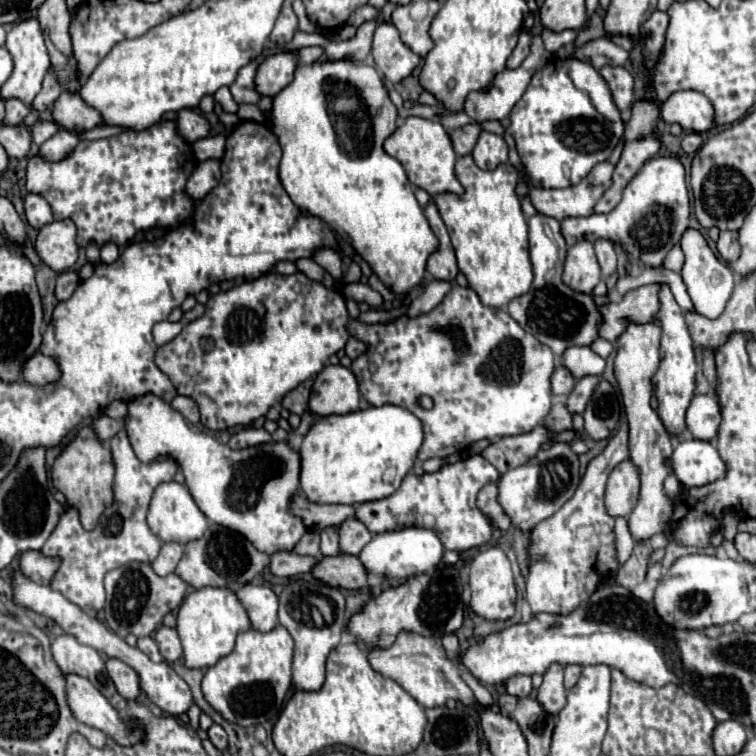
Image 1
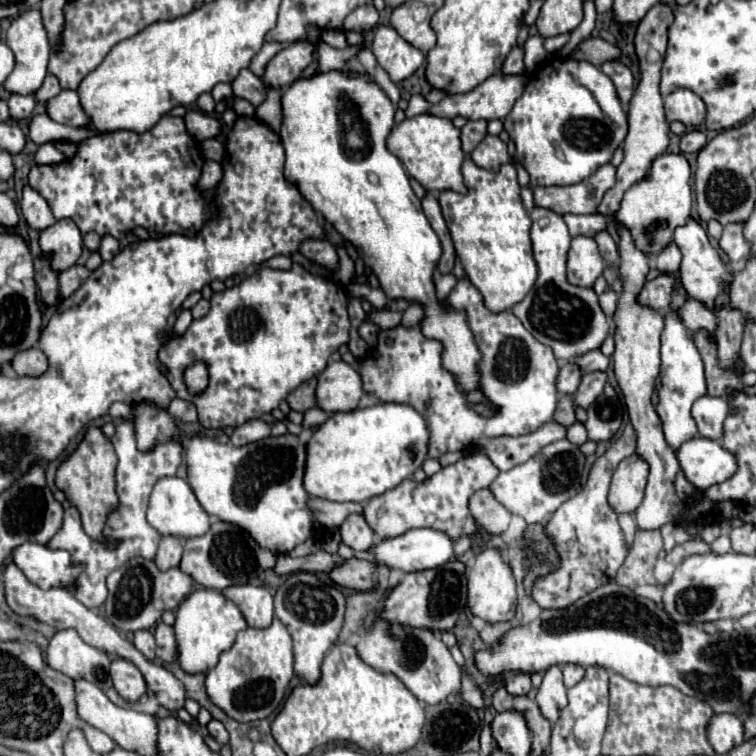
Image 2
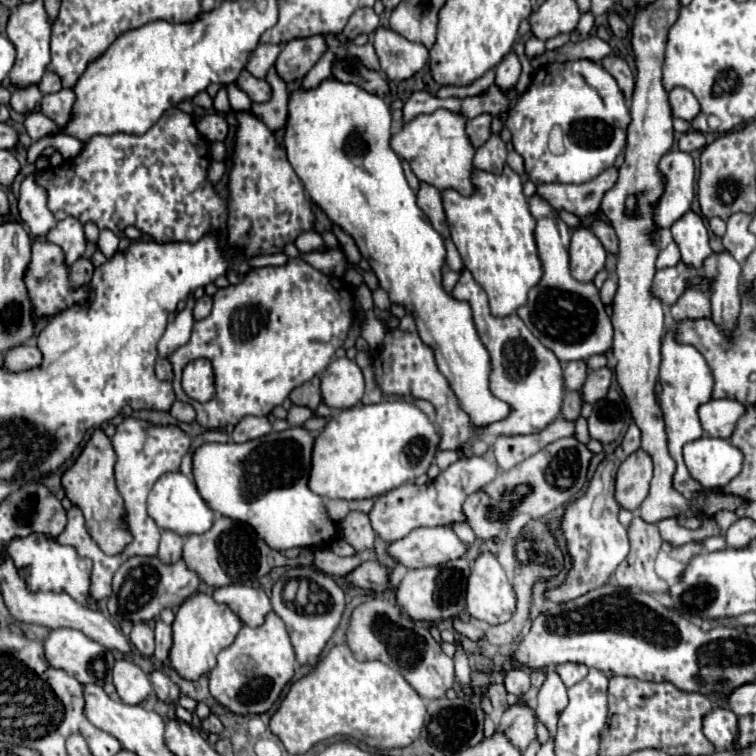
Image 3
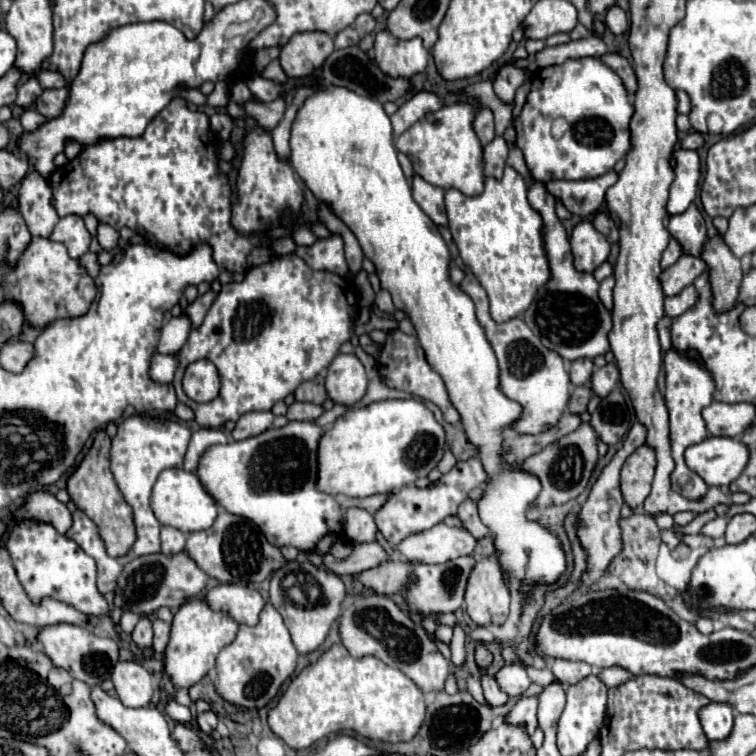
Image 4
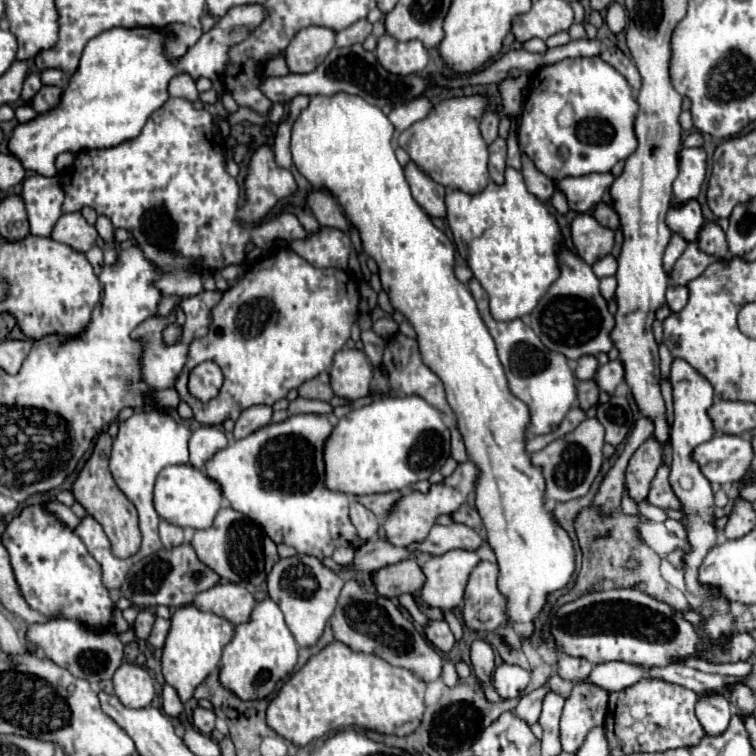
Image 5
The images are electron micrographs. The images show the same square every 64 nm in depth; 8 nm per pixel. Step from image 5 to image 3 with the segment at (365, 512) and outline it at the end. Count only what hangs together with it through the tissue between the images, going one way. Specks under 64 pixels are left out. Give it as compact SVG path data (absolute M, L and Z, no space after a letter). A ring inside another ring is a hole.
M350 512L342 522L340 522L340 536L354 546L356 550L372 548L374 546L374 530L364 512Z

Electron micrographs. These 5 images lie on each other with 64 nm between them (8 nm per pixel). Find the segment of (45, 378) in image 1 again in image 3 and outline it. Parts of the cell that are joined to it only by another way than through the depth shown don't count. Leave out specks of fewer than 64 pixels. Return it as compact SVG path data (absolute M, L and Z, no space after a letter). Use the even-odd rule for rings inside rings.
M20 344L20 348L12 348L12 352L4 354L4 366L10 372L24 372L34 366L40 366L42 354L36 344Z

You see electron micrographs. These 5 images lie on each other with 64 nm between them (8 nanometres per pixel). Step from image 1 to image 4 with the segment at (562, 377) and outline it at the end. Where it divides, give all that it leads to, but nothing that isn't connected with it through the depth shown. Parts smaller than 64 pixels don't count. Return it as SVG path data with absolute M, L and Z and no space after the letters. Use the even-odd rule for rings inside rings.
M580 358L572 362L572 370L570 370L570 380L572 384L580 386L580 384L588 384L592 378L592 370L594 370L594 362L590 358Z

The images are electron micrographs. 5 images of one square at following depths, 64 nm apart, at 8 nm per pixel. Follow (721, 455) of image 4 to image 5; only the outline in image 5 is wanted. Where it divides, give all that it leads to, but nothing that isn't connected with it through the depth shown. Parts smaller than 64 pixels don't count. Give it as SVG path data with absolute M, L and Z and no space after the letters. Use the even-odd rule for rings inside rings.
M736 434L714 436L694 450L694 460L712 484L740 480L748 472L752 458L754 450L750 438Z

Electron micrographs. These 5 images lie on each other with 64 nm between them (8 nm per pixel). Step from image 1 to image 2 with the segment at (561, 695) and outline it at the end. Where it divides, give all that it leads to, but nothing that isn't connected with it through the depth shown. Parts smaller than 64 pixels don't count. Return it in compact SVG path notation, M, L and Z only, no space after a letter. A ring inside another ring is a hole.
M552 666L544 672L544 682L538 688L536 704L546 720L556 724L562 708L568 704L566 700L566 686L562 684L562 670L560 666Z

